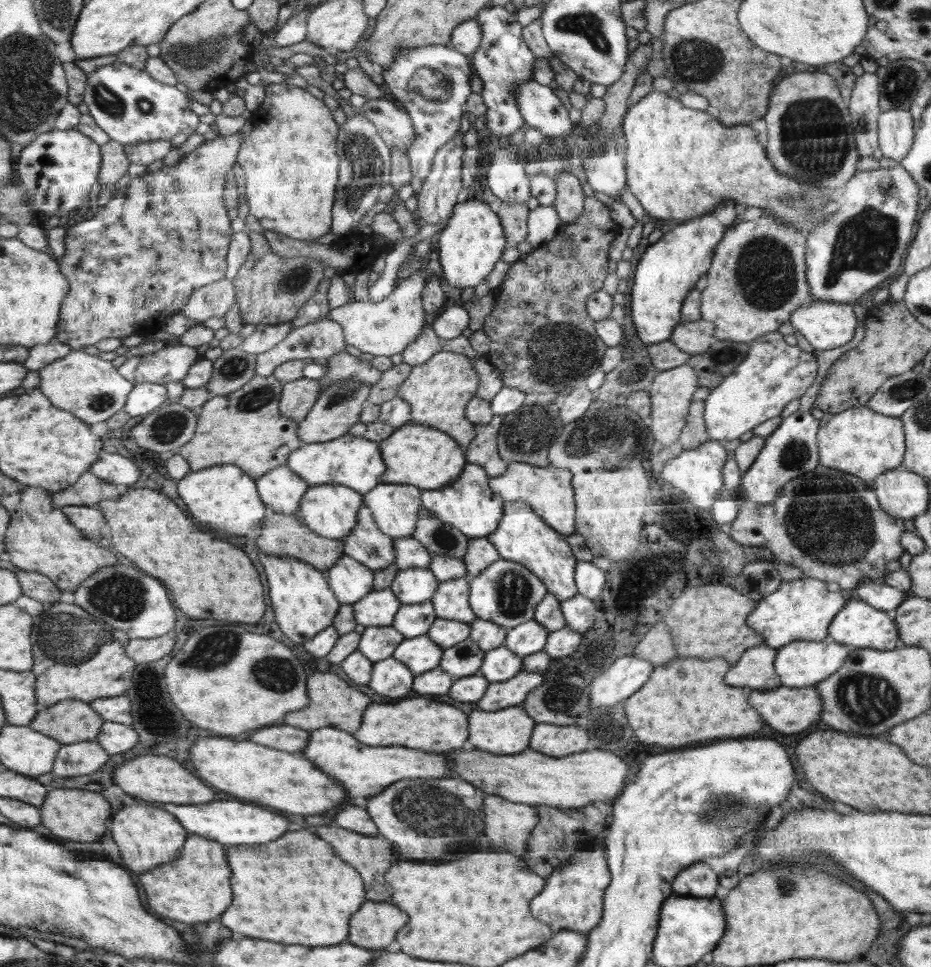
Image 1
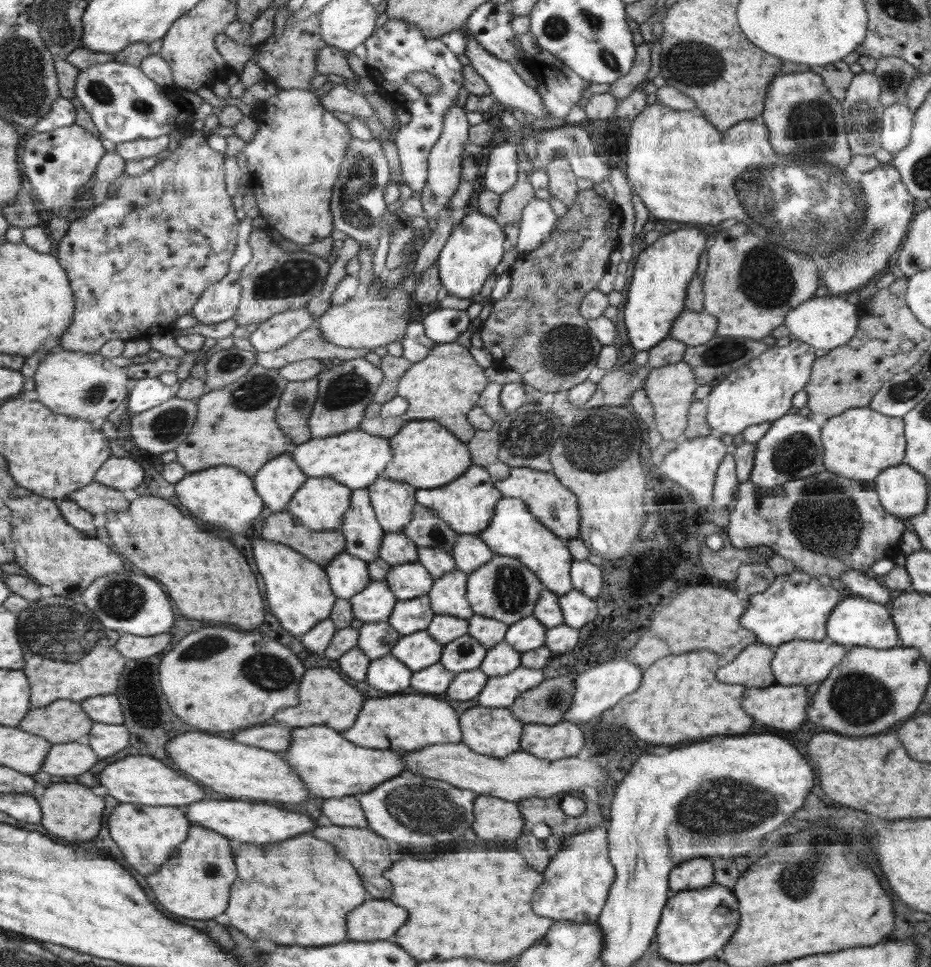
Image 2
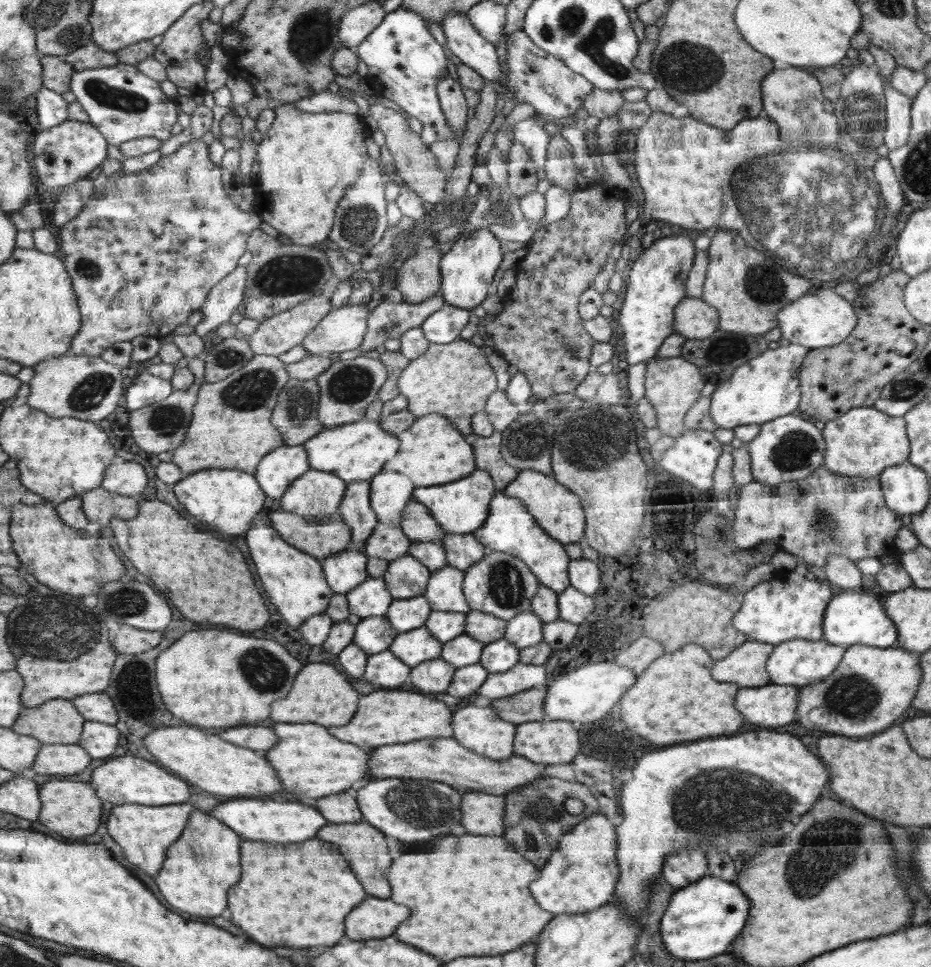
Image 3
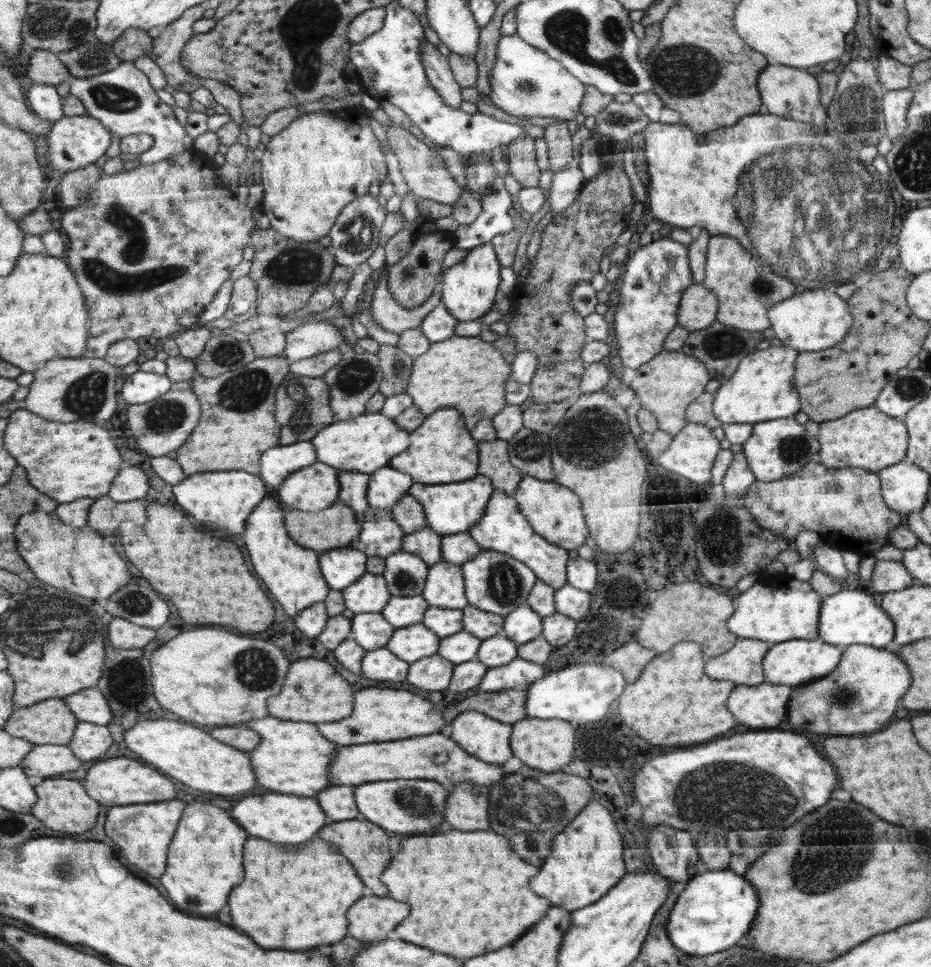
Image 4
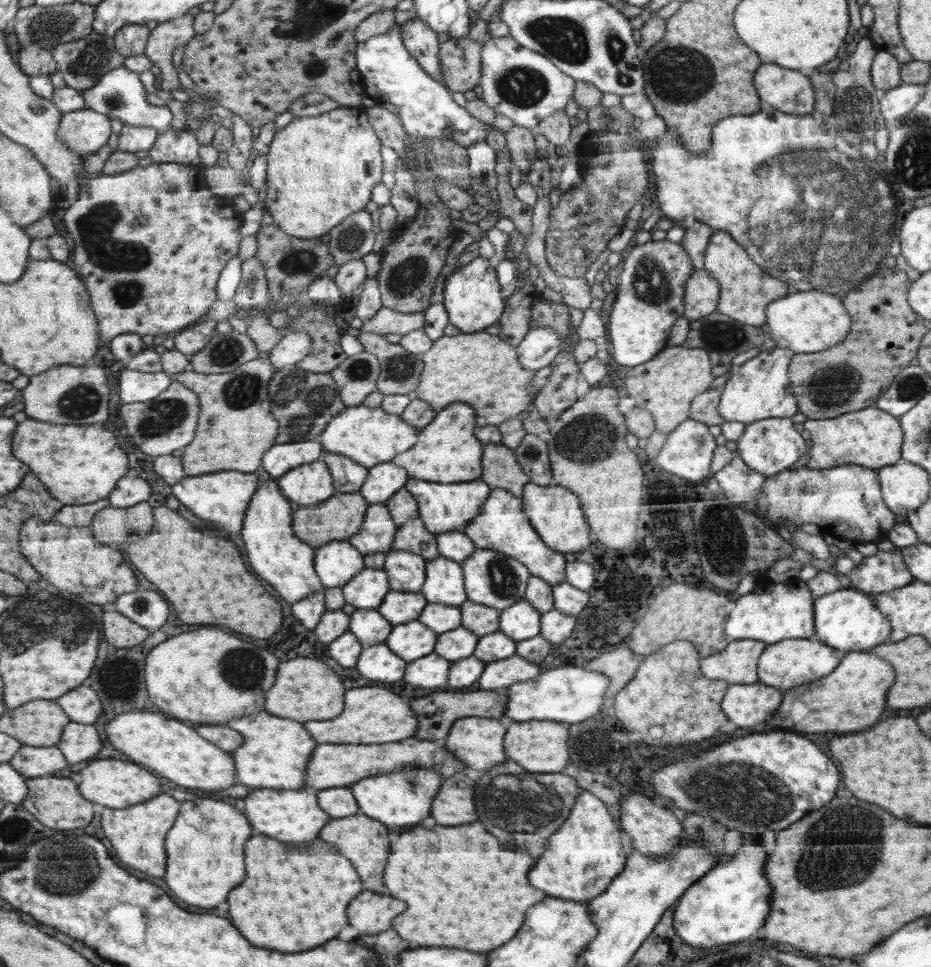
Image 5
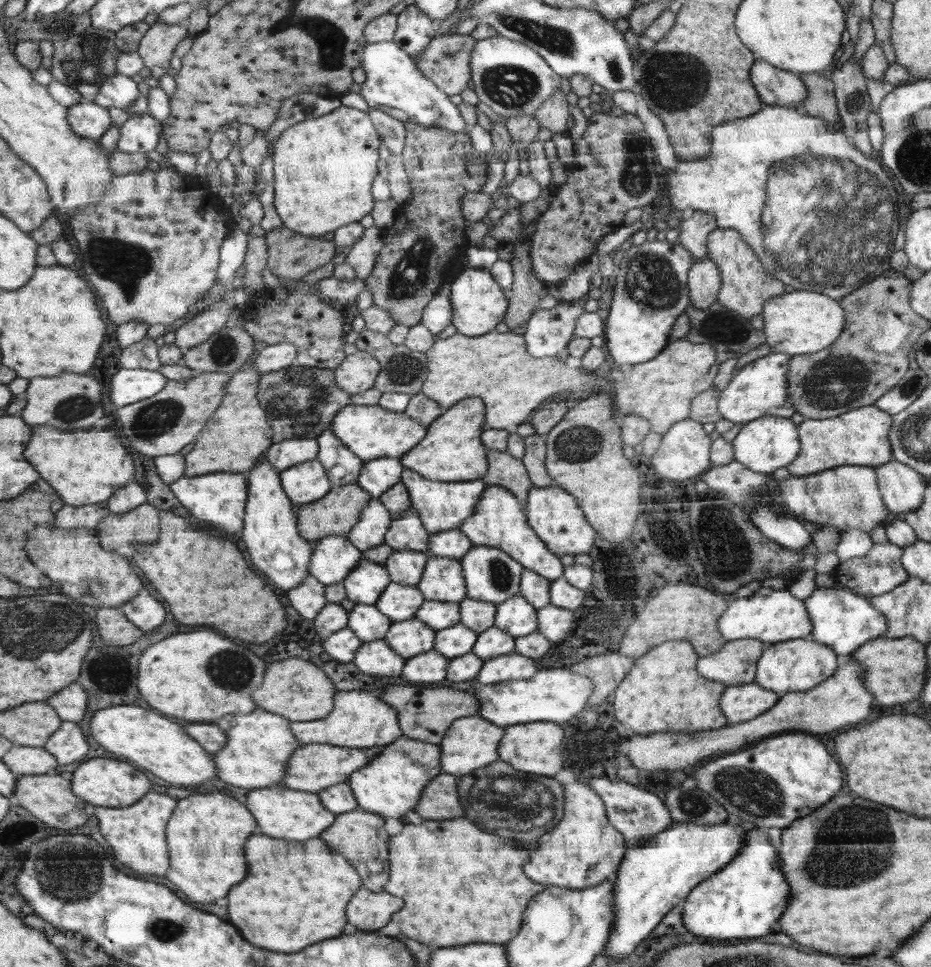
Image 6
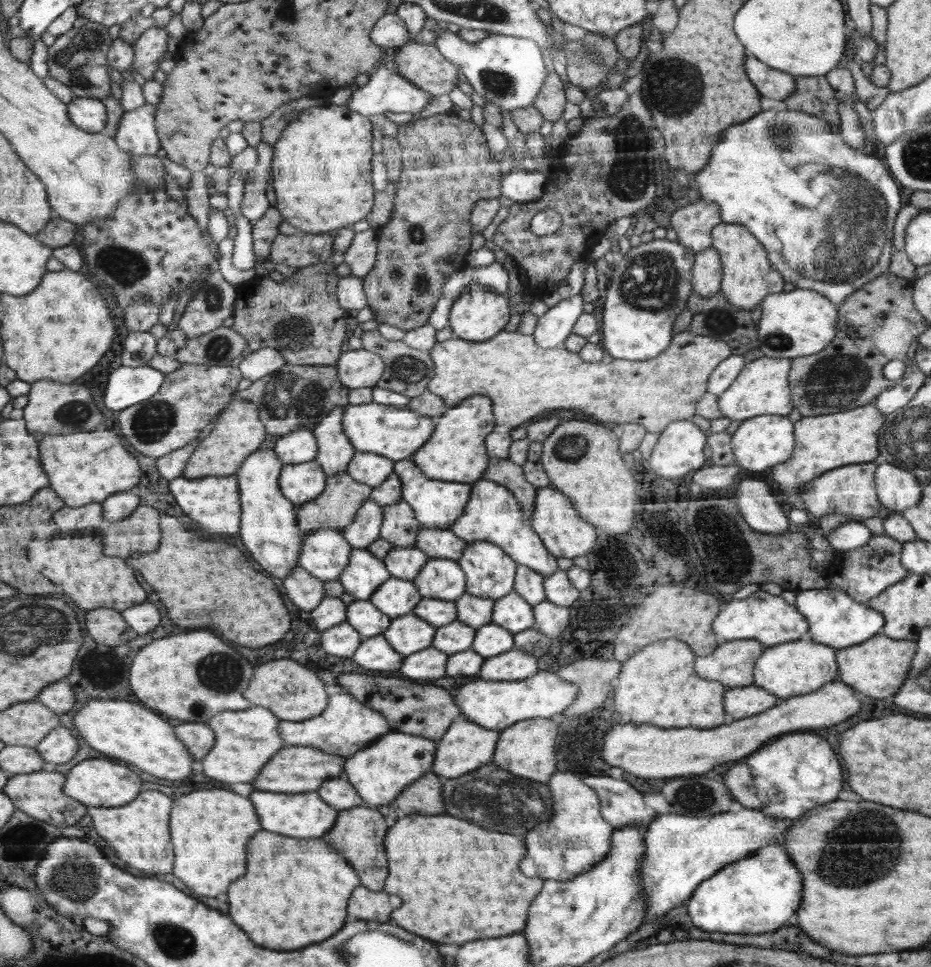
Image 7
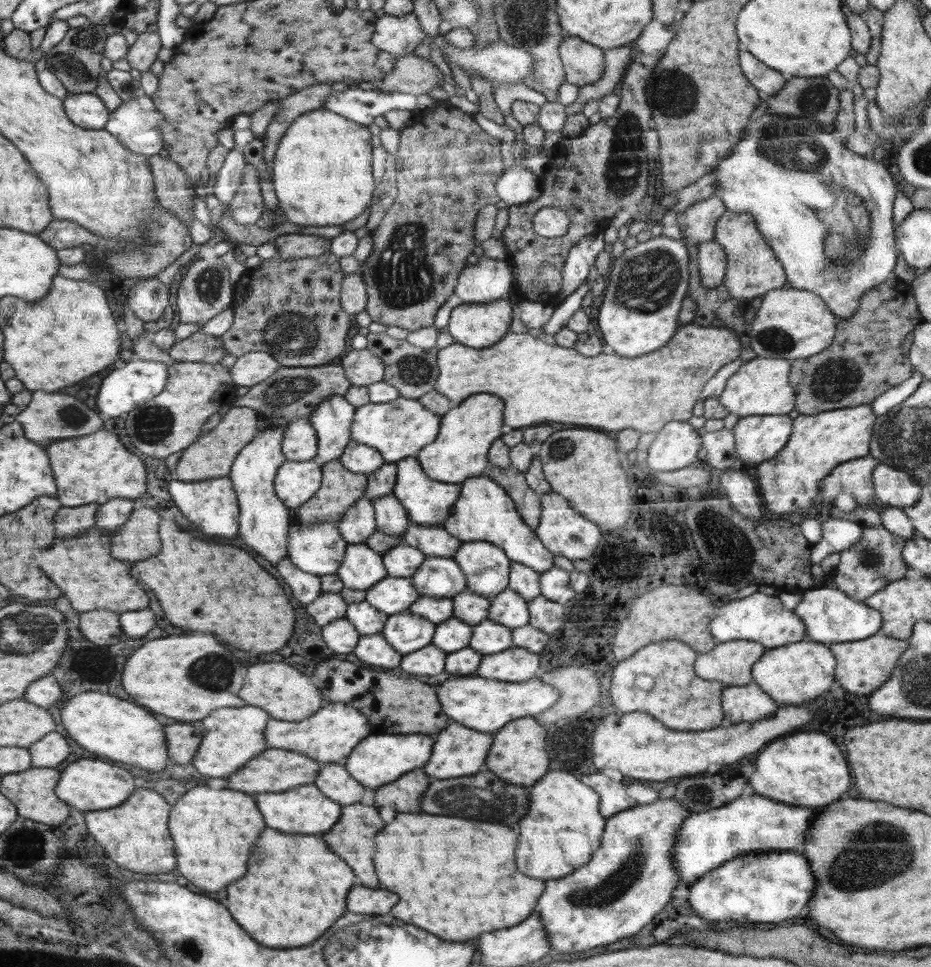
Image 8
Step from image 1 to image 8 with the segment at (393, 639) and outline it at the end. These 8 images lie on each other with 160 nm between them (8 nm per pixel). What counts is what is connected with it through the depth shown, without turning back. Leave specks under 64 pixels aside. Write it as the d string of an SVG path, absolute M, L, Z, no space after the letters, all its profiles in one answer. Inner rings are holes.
M364 599L349 604L345 617L352 622L361 635L371 635L381 632L388 615Z

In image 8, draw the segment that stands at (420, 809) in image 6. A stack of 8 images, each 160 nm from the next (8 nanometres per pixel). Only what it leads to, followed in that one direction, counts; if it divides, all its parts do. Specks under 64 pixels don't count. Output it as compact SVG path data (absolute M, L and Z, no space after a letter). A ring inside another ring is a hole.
M423 768L414 769L374 789L374 802L379 807L391 806L397 813L420 812L420 796L431 781Z

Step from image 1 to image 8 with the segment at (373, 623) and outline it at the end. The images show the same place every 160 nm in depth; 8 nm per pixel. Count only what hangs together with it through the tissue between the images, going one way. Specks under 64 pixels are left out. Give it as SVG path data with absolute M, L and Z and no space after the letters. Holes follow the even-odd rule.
M349 543L342 566L336 573L346 588L354 590L372 589L389 576L383 554L365 543Z

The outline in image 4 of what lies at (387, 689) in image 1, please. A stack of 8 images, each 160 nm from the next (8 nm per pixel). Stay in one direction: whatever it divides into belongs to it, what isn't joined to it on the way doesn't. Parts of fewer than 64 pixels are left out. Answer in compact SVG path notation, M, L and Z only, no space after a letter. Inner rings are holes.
M382 647L373 651L366 651L361 660L362 674L370 680L382 680L382 682L402 682L406 680L408 666L411 663L397 658L388 647Z

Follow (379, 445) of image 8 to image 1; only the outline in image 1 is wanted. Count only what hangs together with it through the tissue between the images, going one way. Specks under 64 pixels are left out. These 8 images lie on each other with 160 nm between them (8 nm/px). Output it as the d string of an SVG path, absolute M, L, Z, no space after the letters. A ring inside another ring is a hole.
M350 433L328 442L306 443L290 454L287 465L306 479L309 486L348 486L363 496L380 485L381 474L385 471L379 443Z

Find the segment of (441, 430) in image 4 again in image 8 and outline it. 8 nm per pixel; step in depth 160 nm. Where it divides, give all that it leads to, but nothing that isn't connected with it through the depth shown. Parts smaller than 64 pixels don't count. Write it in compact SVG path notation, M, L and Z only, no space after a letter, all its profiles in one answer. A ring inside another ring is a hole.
M477 394L470 398L470 402L462 402L458 408L444 414L446 422L442 422L442 438L432 442L418 454L422 458L422 466L426 466L426 474L430 478L438 478L440 482L463 483L466 478L480 476L480 472L488 466L488 448L490 444L500 438L502 428L502 410L504 404L494 394Z

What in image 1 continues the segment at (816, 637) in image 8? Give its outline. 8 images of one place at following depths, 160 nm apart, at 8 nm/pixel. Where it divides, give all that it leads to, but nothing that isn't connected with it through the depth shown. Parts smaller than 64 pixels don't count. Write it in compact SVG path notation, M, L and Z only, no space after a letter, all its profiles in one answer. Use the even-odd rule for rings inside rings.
M853 596L850 606L830 625L829 637L852 649L894 650L898 628L886 613Z

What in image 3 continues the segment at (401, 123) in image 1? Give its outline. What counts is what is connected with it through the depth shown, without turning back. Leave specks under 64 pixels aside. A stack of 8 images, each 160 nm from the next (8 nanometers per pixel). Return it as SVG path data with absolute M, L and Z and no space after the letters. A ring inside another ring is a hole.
M323 90L309 96L308 98L296 101L294 106L302 112L325 113L325 112L347 112L348 114L360 114L358 105L351 99L343 99L338 95L338 90Z

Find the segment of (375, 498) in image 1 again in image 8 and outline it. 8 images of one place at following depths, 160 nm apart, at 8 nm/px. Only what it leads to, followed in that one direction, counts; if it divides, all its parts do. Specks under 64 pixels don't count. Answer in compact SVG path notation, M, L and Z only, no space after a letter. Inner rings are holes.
M352 439L348 441L338 459L348 470L366 476L370 476L386 463L381 451Z

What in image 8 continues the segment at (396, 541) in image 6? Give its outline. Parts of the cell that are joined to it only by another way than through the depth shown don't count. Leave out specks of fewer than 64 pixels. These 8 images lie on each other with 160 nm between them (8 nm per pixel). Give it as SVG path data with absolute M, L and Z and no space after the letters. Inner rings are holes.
M394 495L371 499L378 531L390 536L402 536L410 526L409 516Z

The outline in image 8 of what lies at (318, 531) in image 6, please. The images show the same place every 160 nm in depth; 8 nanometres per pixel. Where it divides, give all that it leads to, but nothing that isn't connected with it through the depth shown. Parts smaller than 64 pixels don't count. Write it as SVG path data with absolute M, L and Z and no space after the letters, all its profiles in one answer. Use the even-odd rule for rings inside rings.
M339 459L329 460L321 464L321 471L322 480L318 492L296 511L300 525L337 524L344 516L345 510L352 508L358 500L365 496L365 491L368 489L368 476L348 470Z

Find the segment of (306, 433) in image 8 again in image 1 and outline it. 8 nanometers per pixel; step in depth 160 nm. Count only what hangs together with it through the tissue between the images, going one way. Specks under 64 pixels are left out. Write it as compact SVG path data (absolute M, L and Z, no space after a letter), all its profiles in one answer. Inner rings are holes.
M286 465L262 475L257 480L258 495L276 513L296 514L301 498L309 492L309 483Z

